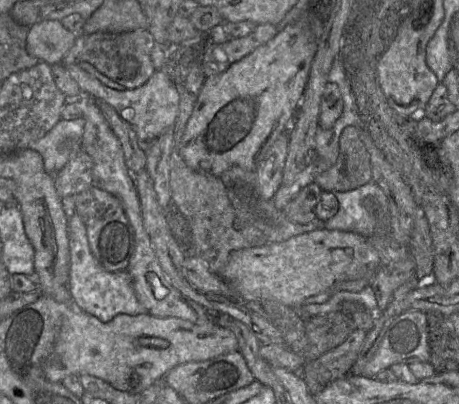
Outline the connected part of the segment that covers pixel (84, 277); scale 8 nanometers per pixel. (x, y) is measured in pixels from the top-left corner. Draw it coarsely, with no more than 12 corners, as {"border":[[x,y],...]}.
{"border":[[82,217],[68,220],[73,302],[102,322],[139,315],[129,272],[93,256]]}

